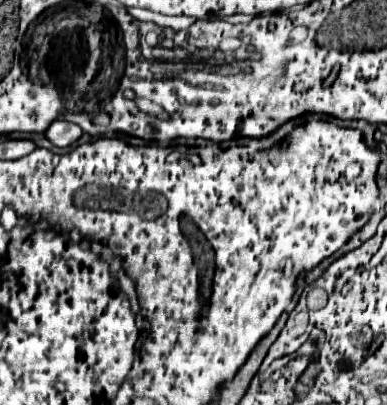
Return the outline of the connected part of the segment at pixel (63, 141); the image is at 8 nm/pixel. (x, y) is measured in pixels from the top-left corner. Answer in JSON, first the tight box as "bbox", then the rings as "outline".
{"bbox":[45,120,83,148],"outline":[[[59,120],[59,122],[53,122],[53,126],[49,126],[49,130],[45,132],[45,136],[59,148],[65,148],[69,144],[73,144],[79,136],[83,134],[83,130],[73,124],[73,122],[65,122],[65,120]]]}

